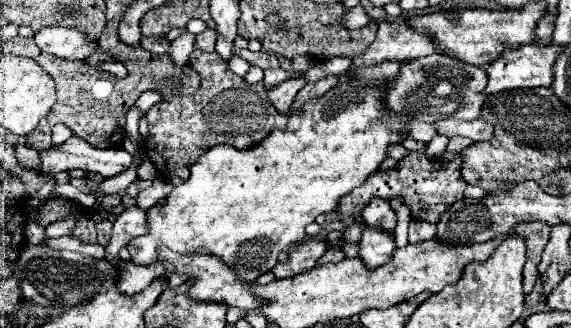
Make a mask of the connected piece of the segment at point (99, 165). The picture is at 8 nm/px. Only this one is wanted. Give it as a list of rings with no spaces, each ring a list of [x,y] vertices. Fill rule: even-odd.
[[[71,137],[61,145],[53,145],[47,151],[39,153],[41,171],[67,171],[67,169],[83,169],[93,171],[103,177],[113,177],[127,169],[133,161],[125,149],[95,149],[87,141],[79,137]]]

